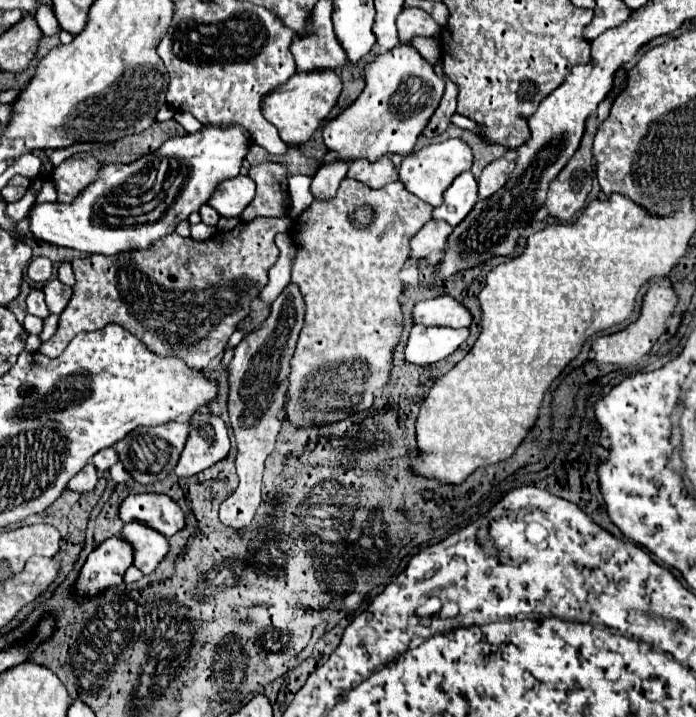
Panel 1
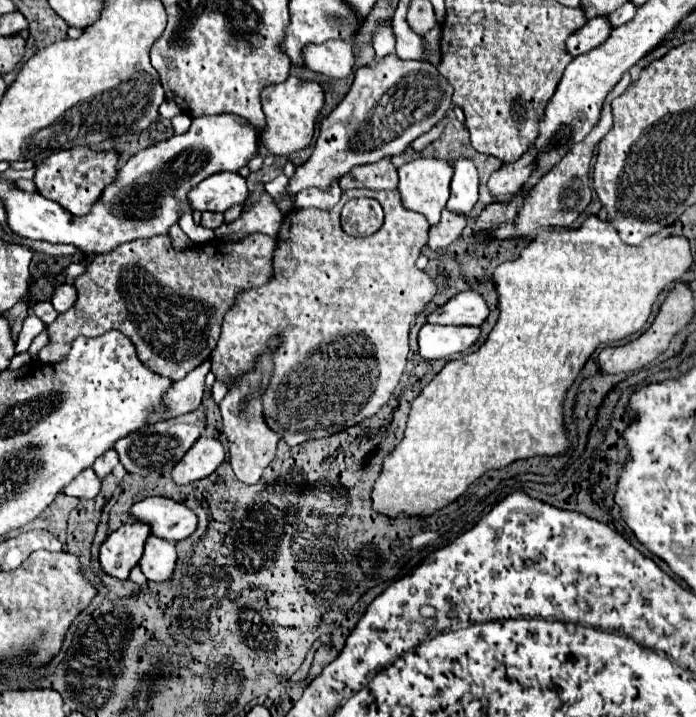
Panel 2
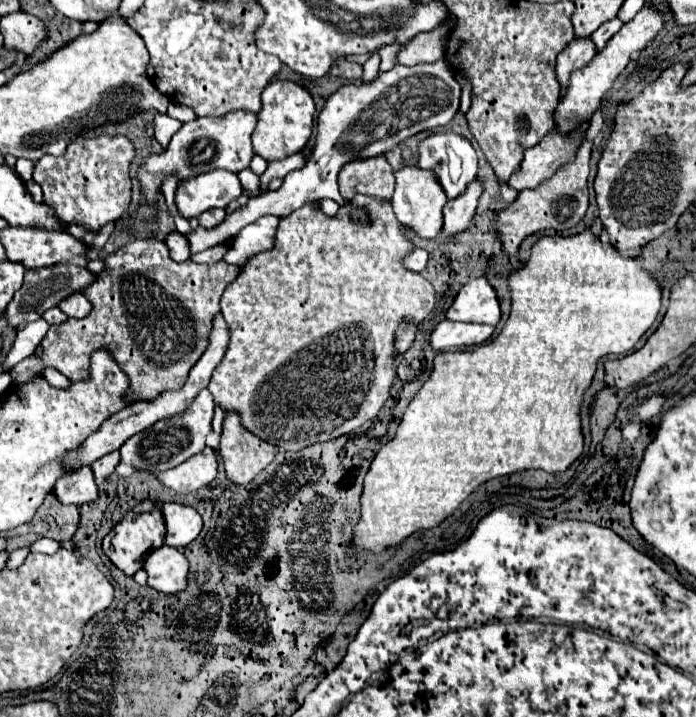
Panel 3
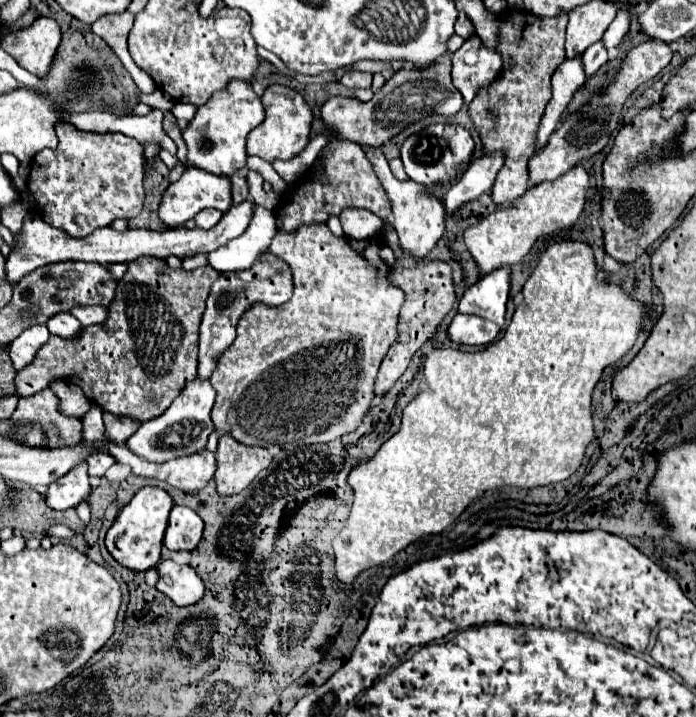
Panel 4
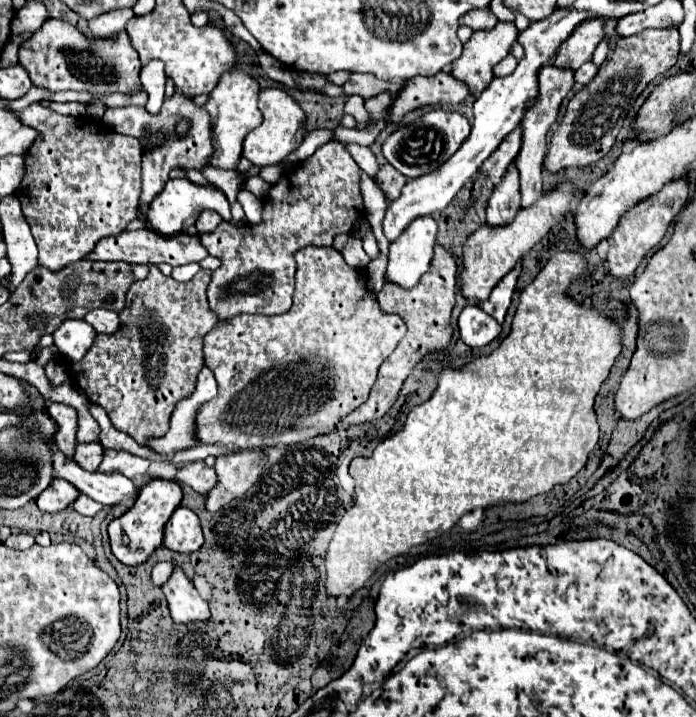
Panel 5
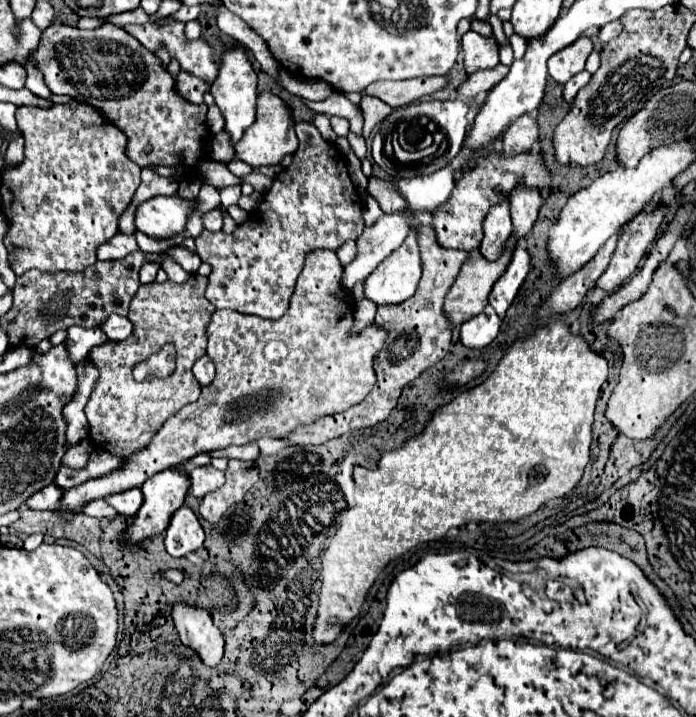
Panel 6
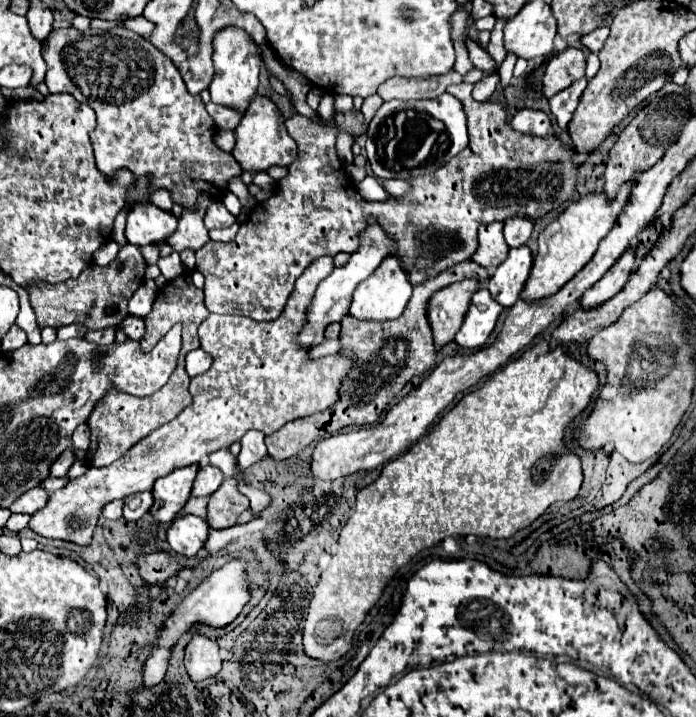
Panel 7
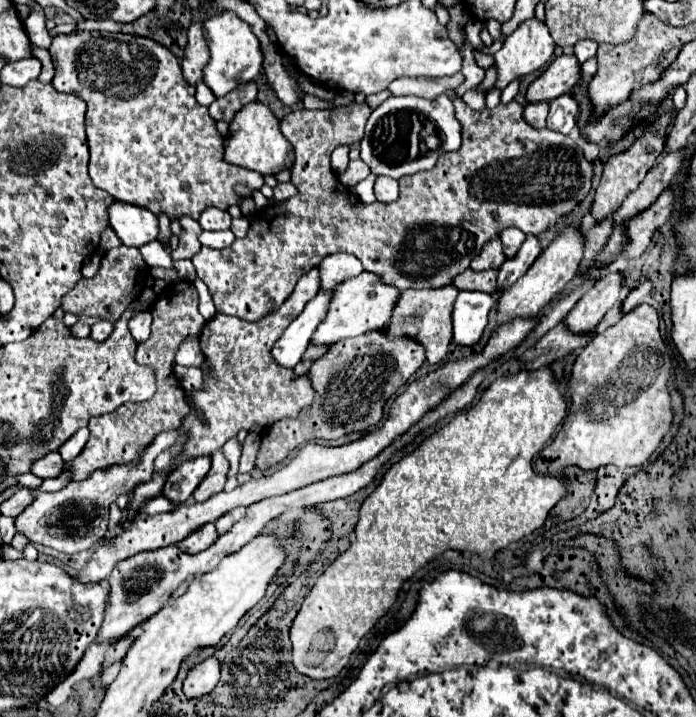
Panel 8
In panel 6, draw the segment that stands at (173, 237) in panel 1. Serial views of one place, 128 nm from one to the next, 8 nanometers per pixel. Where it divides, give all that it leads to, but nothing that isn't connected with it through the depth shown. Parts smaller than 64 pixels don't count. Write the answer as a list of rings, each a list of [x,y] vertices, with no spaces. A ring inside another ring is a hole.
[[[192,274],[186,282],[176,284],[142,284],[130,304],[128,318],[134,324],[134,334],[124,342],[106,342],[90,352],[100,378],[86,404],[90,424],[90,440],[96,450],[106,450],[114,456],[130,456],[146,448],[162,424],[186,404],[200,396],[200,384],[192,376],[192,364],[206,354],[206,326],[216,310],[206,298],[206,276]],[[166,342],[174,342],[178,358],[176,370],[166,380],[134,382],[132,366],[158,352]]]

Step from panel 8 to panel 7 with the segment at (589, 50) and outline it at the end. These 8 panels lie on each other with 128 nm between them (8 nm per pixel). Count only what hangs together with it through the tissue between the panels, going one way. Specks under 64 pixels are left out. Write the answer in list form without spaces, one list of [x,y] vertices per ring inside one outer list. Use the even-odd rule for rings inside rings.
[[[604,26],[604,28],[598,28],[598,30],[582,36],[580,42],[582,42],[582,46],[584,46],[586,50],[590,50],[590,52],[600,52],[600,48],[604,46],[604,40],[608,38],[608,34],[610,34],[610,28]]]

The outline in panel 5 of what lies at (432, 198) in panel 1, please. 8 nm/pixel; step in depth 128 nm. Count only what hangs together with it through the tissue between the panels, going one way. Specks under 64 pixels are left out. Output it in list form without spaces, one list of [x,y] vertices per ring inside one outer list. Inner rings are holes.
[[[344,144],[344,148],[350,152],[350,156],[354,158],[354,162],[370,176],[370,178],[374,178],[376,176],[376,172],[378,172],[378,162],[376,162],[376,158],[374,158],[374,154],[370,152],[370,148],[368,146],[360,146],[360,144]],[[430,216],[416,218],[400,238],[390,244],[390,260],[386,280],[402,288],[412,288],[422,274],[428,272],[432,260],[432,246],[436,242],[438,224]]]

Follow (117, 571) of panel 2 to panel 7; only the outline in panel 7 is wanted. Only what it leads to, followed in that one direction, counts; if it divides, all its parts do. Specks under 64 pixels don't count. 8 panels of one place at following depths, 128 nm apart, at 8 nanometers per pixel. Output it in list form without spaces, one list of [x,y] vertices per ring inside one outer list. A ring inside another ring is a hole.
[[[192,464],[188,468],[178,468],[176,472],[170,472],[168,476],[162,476],[154,482],[152,488],[154,506],[150,508],[150,514],[160,524],[172,522],[186,506],[198,468],[200,468],[198,464]]]

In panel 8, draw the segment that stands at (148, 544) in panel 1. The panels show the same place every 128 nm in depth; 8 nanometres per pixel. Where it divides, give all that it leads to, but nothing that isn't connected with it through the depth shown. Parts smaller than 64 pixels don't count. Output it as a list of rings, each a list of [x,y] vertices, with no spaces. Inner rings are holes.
[[[210,656],[202,664],[198,664],[194,670],[188,672],[184,680],[184,694],[186,698],[200,698],[214,690],[214,686],[220,680],[220,662]]]

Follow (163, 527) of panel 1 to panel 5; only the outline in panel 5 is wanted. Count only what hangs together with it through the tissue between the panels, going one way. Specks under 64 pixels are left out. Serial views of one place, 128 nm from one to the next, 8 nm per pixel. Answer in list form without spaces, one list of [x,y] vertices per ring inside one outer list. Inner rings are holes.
[[[176,508],[164,530],[164,546],[172,552],[196,552],[204,544],[198,516],[190,508]]]

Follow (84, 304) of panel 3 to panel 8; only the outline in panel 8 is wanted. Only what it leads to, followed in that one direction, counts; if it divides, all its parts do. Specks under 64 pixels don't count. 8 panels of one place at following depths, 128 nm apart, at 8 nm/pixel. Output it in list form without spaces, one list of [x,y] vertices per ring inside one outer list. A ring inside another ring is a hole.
[[[142,312],[142,314],[136,314],[132,320],[130,320],[130,332],[132,332],[132,338],[136,342],[144,342],[148,336],[150,336],[150,324],[152,324],[152,314],[150,312]]]

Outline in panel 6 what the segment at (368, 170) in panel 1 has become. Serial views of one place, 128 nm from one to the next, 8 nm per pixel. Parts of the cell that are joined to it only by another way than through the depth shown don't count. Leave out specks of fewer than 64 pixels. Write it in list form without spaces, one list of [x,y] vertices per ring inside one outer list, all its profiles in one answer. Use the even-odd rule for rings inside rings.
[[[296,122],[294,130],[300,146],[292,158],[292,164],[274,178],[272,188],[264,194],[264,202],[258,206],[258,210],[254,210],[248,222],[240,224],[232,234],[204,230],[196,238],[198,256],[202,262],[212,266],[212,272],[208,274],[206,298],[216,308],[234,308],[260,318],[280,318],[288,310],[294,282],[304,268],[306,254],[318,248],[336,250],[346,240],[356,240],[364,230],[362,196],[350,180],[344,154],[336,152],[336,144],[328,144],[312,126],[312,122]]]

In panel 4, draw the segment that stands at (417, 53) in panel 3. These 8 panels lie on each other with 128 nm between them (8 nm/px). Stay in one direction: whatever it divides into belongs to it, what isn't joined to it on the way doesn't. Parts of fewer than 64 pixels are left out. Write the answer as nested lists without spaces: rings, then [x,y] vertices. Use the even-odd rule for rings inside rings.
[[[364,60],[364,62],[356,62],[356,64],[352,64],[352,70],[364,70],[364,72],[370,72],[370,74],[374,74],[374,72],[382,72],[382,70],[392,70],[392,66],[390,64],[386,64],[386,62],[372,62],[372,60]]]

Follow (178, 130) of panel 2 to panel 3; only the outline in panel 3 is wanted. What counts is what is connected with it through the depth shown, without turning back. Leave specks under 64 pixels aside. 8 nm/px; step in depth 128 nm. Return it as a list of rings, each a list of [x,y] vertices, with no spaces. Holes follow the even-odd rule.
[[[154,114],[154,136],[163,149],[167,149],[172,134],[182,126],[182,122],[170,118],[168,114]]]

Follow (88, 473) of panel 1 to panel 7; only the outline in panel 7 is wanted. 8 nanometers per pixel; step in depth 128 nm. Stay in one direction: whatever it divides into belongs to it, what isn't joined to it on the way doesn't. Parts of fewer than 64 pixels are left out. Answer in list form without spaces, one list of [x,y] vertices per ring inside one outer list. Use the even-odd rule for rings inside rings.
[[[32,488],[32,492],[24,492],[24,496],[20,496],[20,498],[12,504],[10,512],[34,514],[36,510],[44,508],[46,500],[48,500],[48,492],[44,492],[42,488]]]

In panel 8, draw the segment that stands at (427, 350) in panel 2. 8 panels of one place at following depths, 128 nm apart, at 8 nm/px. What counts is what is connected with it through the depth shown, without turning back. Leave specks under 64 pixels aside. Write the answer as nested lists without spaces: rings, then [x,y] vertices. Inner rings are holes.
[[[460,290],[452,308],[452,340],[460,346],[474,346],[488,324],[488,312],[492,308],[496,308],[492,296]]]

